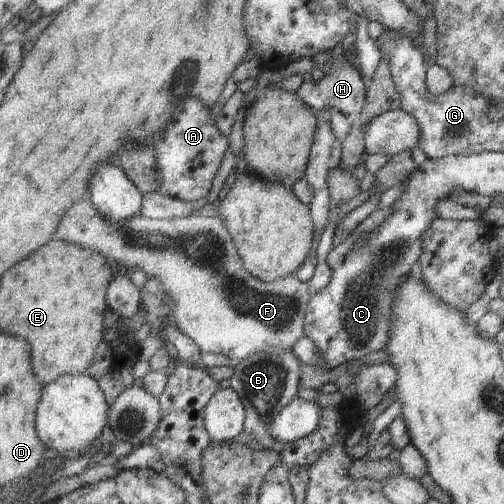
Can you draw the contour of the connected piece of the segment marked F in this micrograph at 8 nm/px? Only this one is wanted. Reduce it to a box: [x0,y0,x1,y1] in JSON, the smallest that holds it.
[52,192,312,368]

